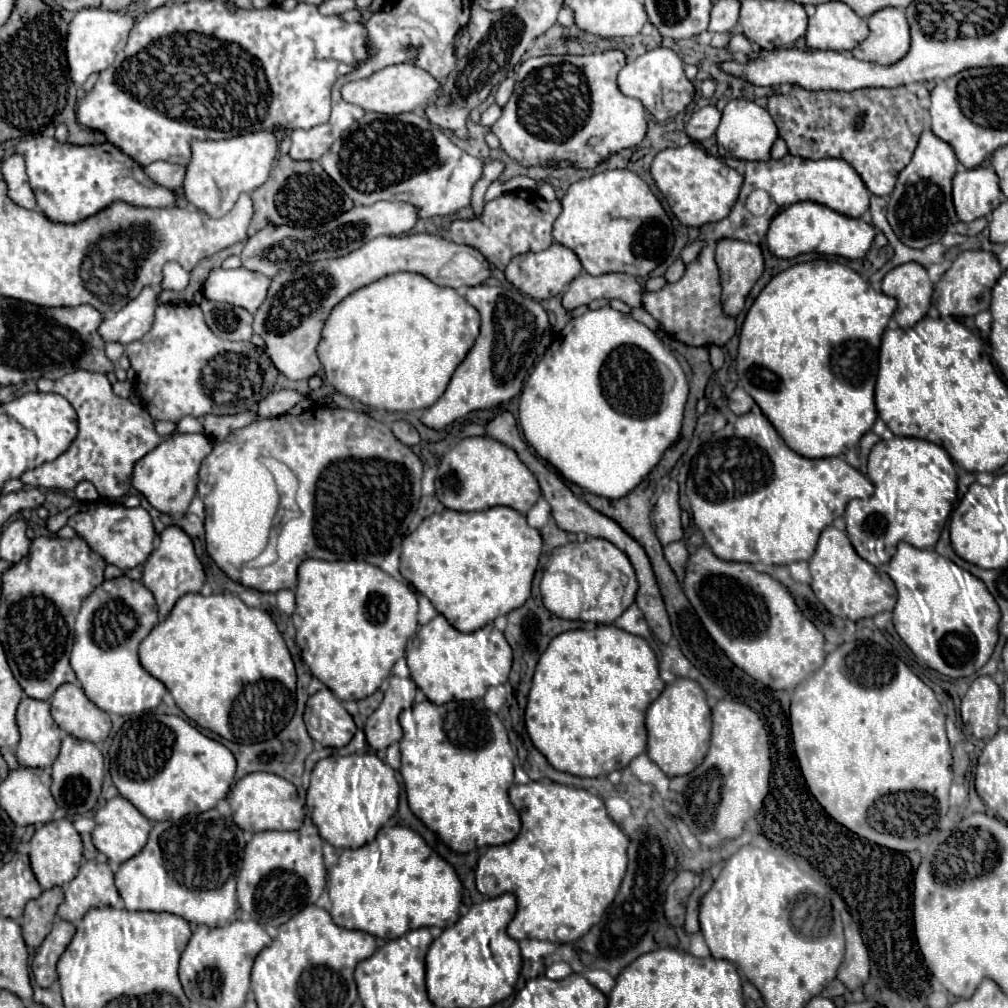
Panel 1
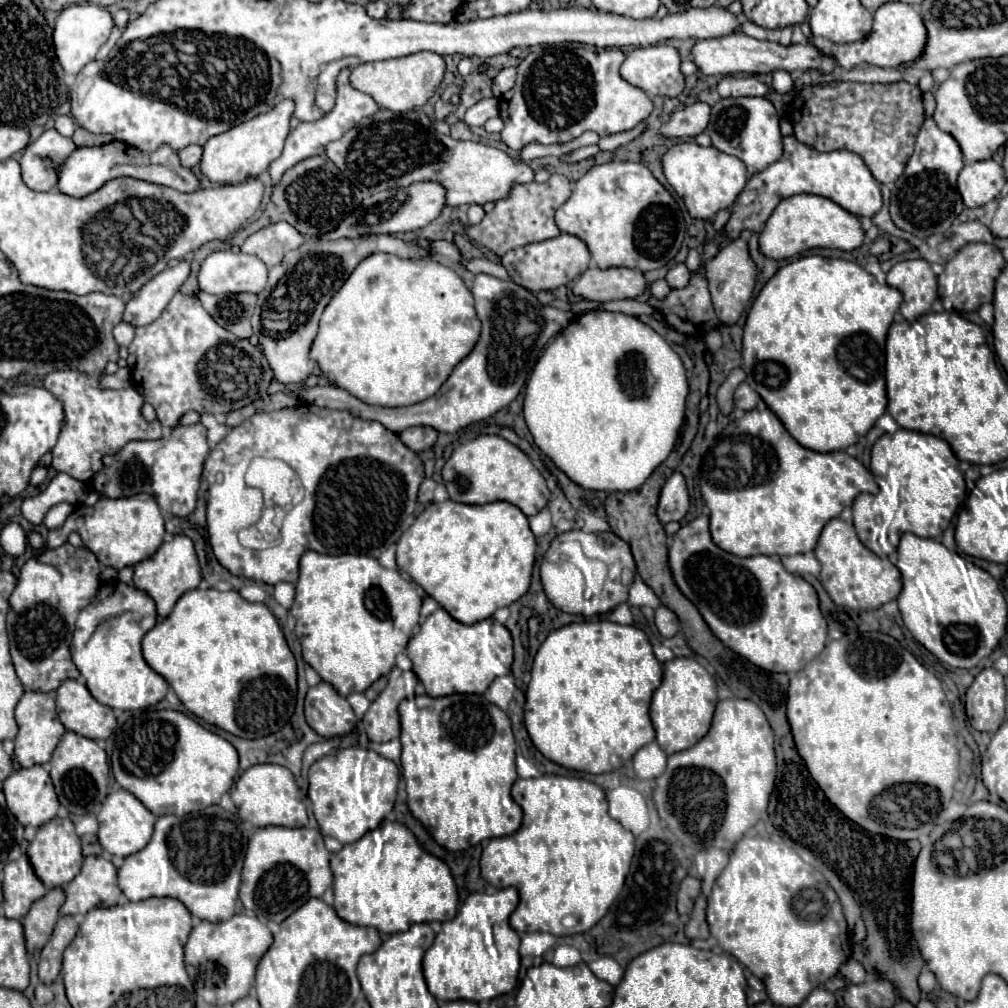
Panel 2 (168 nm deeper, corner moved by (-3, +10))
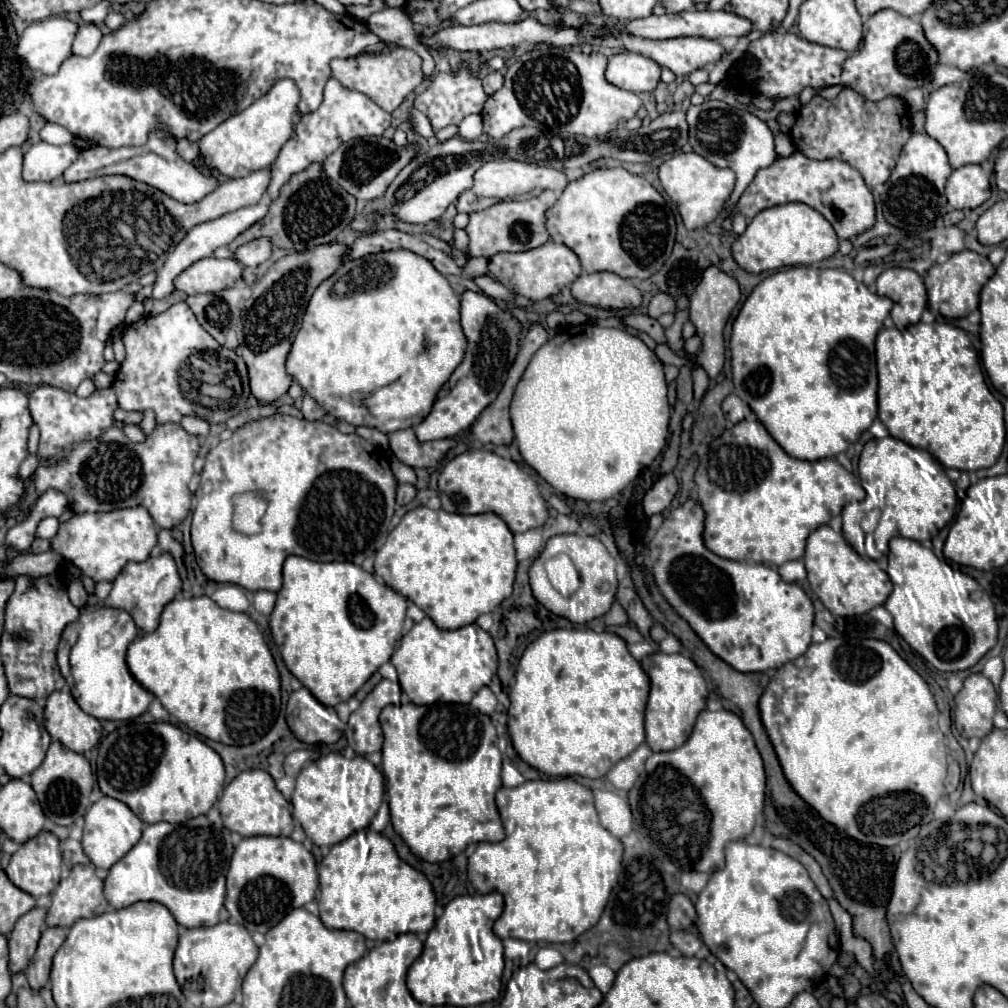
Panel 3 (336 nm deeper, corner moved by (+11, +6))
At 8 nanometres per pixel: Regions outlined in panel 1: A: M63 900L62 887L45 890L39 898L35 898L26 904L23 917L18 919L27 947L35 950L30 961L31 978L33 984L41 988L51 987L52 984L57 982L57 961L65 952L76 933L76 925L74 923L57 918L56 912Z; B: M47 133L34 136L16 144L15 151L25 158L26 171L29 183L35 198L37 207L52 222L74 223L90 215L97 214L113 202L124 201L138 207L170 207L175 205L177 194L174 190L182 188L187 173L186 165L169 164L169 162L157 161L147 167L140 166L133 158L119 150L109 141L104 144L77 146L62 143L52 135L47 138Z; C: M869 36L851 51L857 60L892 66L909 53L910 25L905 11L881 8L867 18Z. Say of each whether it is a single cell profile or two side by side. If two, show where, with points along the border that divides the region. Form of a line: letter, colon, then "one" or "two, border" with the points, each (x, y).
A: two, border (56, 917), (47, 935), (34, 949)
B: two, border (144, 167), (143, 171), (155, 182), (173, 191)
C: one

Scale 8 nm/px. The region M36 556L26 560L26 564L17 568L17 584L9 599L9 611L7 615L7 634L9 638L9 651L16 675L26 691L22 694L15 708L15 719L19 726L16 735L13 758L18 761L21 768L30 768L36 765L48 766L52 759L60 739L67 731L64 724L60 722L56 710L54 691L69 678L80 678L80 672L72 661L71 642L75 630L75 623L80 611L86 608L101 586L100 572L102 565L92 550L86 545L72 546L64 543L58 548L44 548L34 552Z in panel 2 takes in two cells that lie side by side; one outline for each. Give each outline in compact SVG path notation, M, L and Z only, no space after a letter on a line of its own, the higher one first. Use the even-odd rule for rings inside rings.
M64 543L58 548L46 547L34 554L36 556L26 560L26 564L20 568L20 572L17 568L17 584L9 599L6 622L9 651L16 675L26 690L54 694L64 680L80 678L80 672L72 661L71 642L80 611L92 602L101 586L102 565L94 552L89 550L86 545L78 548Z
M27 689L16 705L15 719L19 726L19 732L14 740L13 758L18 761L21 768L30 768L36 765L48 766L60 739L67 731L64 724L60 722L54 694Z

